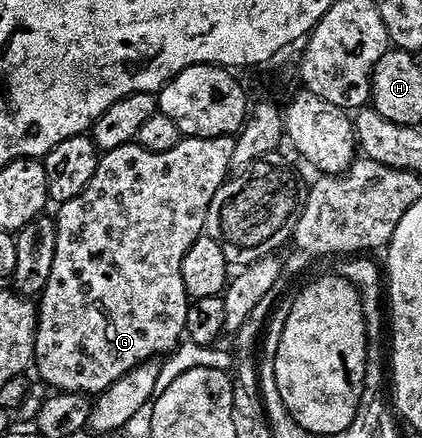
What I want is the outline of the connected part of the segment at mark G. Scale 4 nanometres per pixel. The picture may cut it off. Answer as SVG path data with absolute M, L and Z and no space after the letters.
M188 136L179 140L176 146L172 146L172 150L163 152L149 152L136 142L113 148L99 155L96 174L92 174L92 182L88 182L88 186L84 186L84 190L80 194L76 194L76 198L65 200L62 204L57 205L58 216L53 217L55 254L52 257L51 274L49 274L47 284L40 293L40 299L36 304L38 329L34 331L34 358L32 361L33 367L35 369L38 367L39 378L44 383L51 384L49 386L51 389L59 392L97 394L103 392L108 386L112 386L112 382L116 382L136 366L153 361L155 358L165 357L178 347L180 337L186 330L186 315L190 305L182 277L184 254L188 254L188 246L192 246L192 242L196 242L196 238L203 235L208 214L208 202L212 202L212 194L216 194L216 190L228 179L228 173L231 171L230 160L234 142L234 136L213 136L212 138Z

